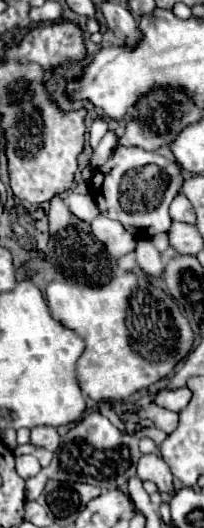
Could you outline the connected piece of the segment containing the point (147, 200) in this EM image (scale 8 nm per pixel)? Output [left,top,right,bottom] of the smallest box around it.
[93,144,183,238]

